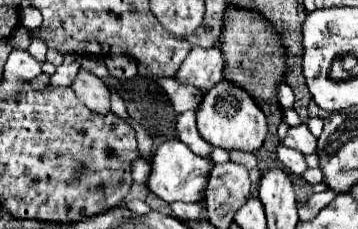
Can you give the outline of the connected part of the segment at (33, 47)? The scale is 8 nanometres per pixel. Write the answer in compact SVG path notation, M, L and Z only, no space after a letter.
M35 36L32 37L31 44L28 47L27 51L33 56L35 59L38 60L40 64L43 64L46 59L46 44L42 42L39 38Z

